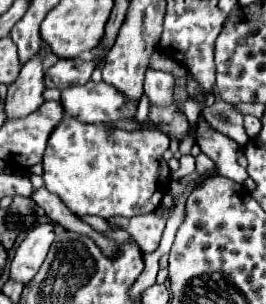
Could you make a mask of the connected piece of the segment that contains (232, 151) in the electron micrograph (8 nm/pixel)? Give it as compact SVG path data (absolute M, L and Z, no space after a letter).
M200 117L200 121L198 121L198 145L216 163L218 173L222 173L224 177L230 177L234 181L240 181L240 183L244 183L248 179L246 169L236 163L238 155L242 153L242 147L234 139L212 129L204 121L204 117Z

